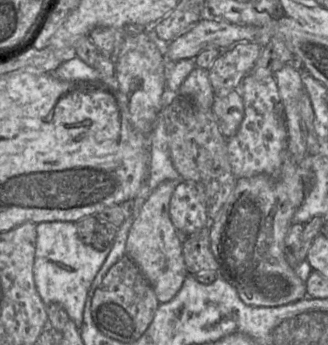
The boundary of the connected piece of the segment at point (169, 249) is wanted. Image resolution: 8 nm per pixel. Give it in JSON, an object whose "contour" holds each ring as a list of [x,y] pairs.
{"contour":[[[165,181],[152,190],[139,216],[134,220],[126,241],[127,257],[148,280],[160,304],[167,303],[176,296],[189,274],[184,262],[182,242],[169,215],[170,200],[178,182]]]}

